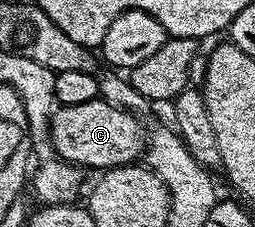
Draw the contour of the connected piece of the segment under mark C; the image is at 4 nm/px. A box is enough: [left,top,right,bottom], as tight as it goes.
[49,96,147,172]

